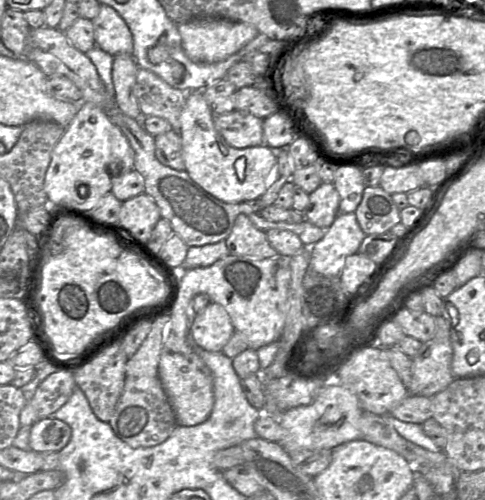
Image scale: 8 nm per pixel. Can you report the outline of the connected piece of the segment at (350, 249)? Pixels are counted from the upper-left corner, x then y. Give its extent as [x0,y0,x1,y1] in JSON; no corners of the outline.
[310,212,365,277]

